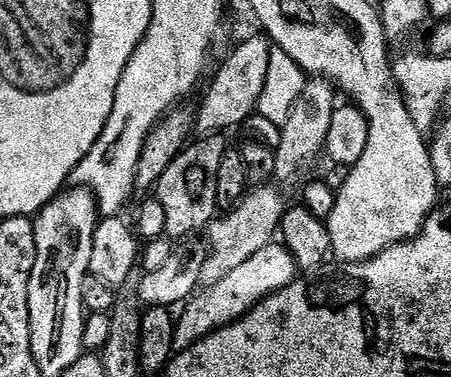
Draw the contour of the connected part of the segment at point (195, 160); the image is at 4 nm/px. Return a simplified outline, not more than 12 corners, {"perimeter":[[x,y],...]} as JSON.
{"perimeter":[[221,135],[186,144],[155,196],[165,236],[208,230],[217,208]]}

